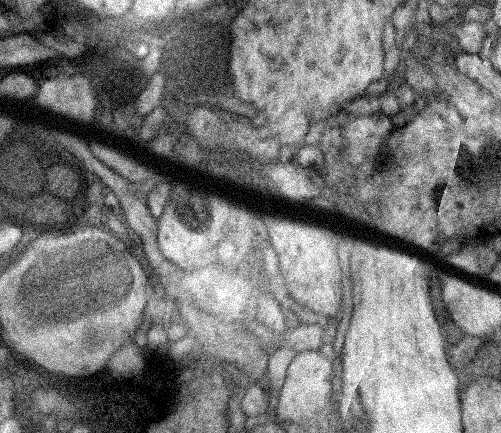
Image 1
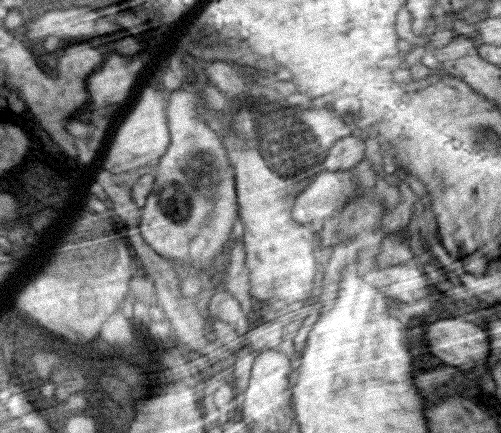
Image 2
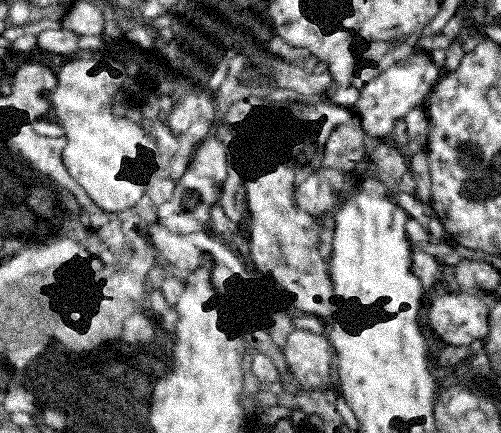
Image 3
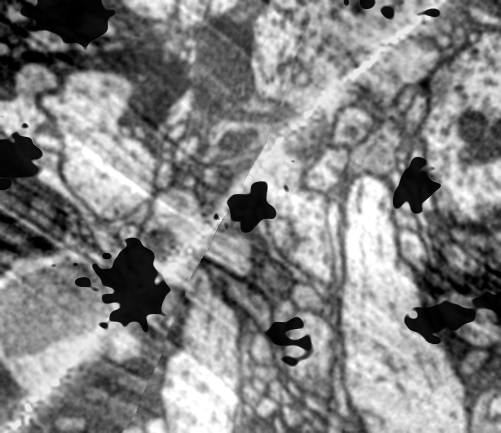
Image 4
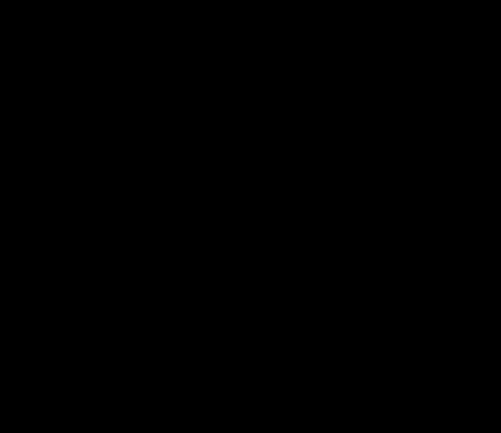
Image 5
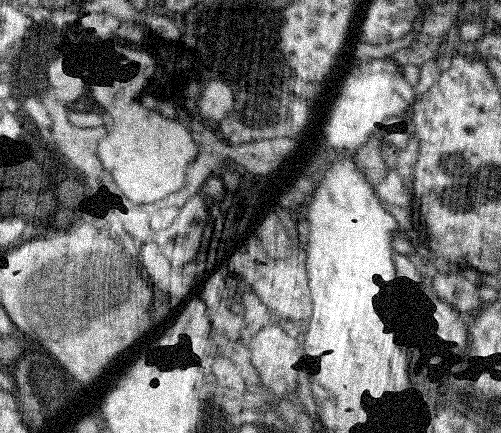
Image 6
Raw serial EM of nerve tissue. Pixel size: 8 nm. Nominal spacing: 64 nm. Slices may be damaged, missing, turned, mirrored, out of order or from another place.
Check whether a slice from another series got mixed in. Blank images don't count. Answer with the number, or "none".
none

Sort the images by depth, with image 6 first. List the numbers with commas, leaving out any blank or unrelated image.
6, 3, 4, 1, 2

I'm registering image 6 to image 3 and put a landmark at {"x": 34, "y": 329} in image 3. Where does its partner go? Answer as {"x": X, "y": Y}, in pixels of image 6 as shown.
{"x": 65, "y": 317}

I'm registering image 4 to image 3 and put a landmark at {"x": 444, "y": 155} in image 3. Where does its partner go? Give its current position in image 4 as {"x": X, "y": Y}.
{"x": 446, "y": 125}

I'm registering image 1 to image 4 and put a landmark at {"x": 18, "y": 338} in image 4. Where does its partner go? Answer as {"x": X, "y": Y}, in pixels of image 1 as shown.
{"x": 39, "y": 319}

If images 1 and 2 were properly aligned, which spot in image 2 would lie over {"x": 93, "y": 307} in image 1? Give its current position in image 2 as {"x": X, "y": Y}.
{"x": 86, "y": 271}

